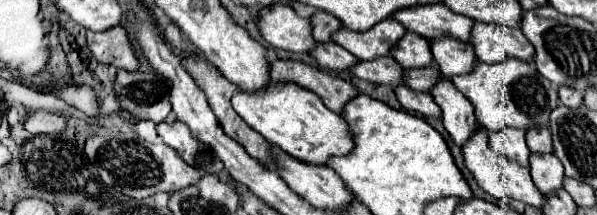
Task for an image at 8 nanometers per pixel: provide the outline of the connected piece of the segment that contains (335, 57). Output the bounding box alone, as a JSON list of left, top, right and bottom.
[312,42,360,72]

